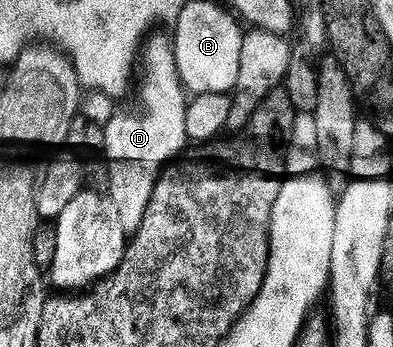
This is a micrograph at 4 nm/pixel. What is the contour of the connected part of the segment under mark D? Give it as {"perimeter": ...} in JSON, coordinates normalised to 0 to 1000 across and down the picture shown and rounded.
{"perimeter":[[[405,104],[379,127],[382,121],[359,150],[369,207],[364,256],[354,265],[354,300],[364,314],[356,323],[313,323],[305,334],[282,334],[262,357],[260,435],[272,438],[282,458],[272,473],[267,550],[288,594],[298,594],[298,617],[308,617],[308,651],[323,674],[344,671],[359,651],[369,599],[379,594],[379,571],[407,496],[481,415],[471,380],[478,280],[455,236],[438,112]]]}

